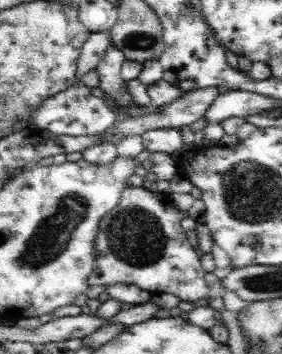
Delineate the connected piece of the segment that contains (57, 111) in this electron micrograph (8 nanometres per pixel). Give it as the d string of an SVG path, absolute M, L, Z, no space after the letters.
M81 79L75 81L69 88L47 98L39 106L39 110L29 118L31 124L48 130L55 136L96 136L115 124L117 120L119 120L117 113L109 107L107 102L93 95L91 87L85 85Z

